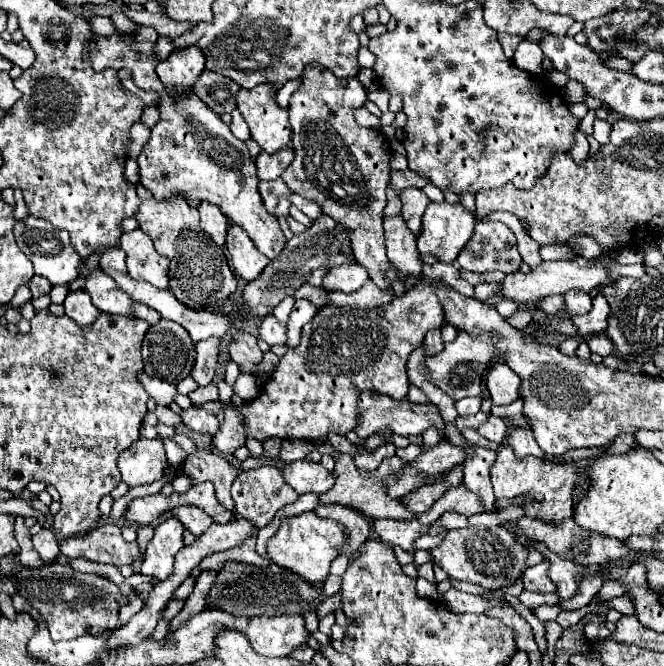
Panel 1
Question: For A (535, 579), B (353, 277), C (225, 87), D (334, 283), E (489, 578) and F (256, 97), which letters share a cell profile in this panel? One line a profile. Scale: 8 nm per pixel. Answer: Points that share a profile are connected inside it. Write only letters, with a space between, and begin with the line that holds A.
A
B D
C
E
F

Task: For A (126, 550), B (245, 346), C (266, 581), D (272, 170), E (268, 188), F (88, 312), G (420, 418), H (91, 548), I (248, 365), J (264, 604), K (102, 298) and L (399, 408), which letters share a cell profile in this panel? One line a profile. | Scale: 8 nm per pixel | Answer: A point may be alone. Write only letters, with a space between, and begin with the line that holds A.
A H
B I
C J
D
E
F
G L
K

